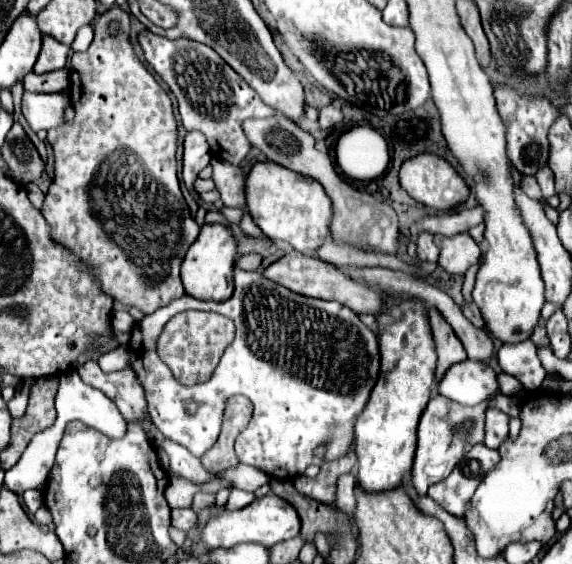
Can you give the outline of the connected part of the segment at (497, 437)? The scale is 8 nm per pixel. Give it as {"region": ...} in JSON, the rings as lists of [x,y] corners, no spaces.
{"region":[[[487,410],[487,422],[485,422],[485,446],[499,448],[503,440],[509,434],[509,416],[501,410]]]}

